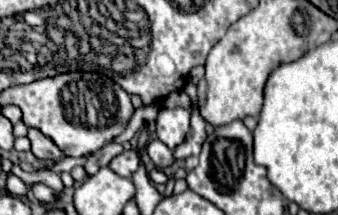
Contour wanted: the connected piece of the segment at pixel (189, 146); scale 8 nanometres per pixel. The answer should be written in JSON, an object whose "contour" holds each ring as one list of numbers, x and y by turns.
{"contour":[[192,110,192,122,190,122,190,132,186,136,186,140,174,148,174,160,182,160,188,158,192,154,198,154,204,140,206,140,206,122,202,120,202,116,198,114,198,110]]}

